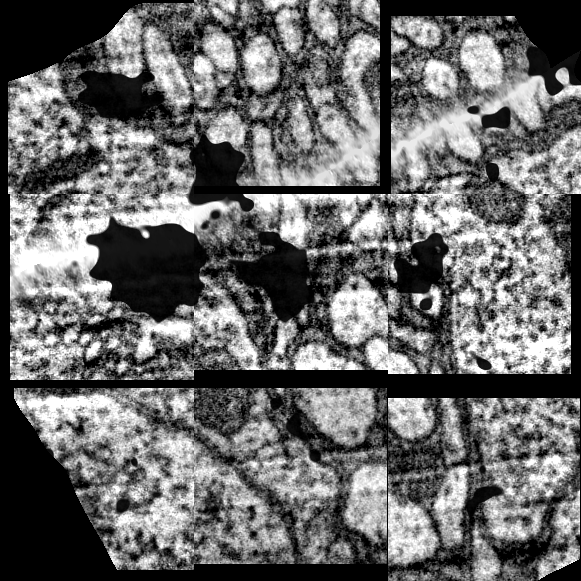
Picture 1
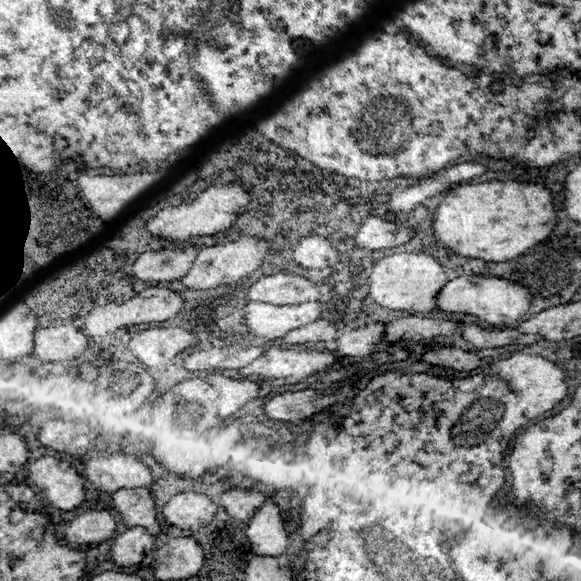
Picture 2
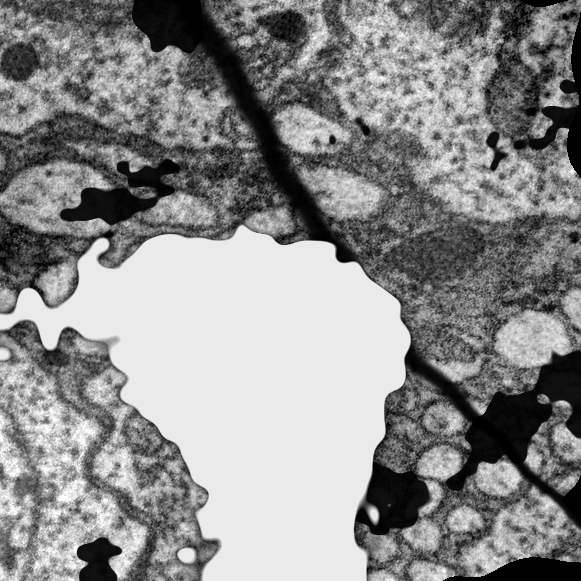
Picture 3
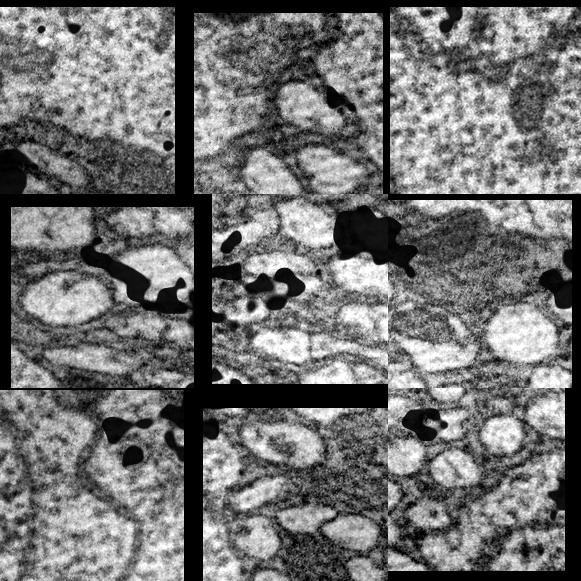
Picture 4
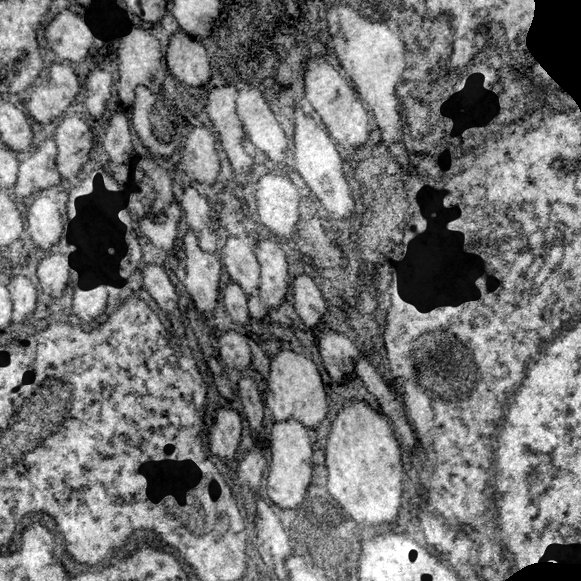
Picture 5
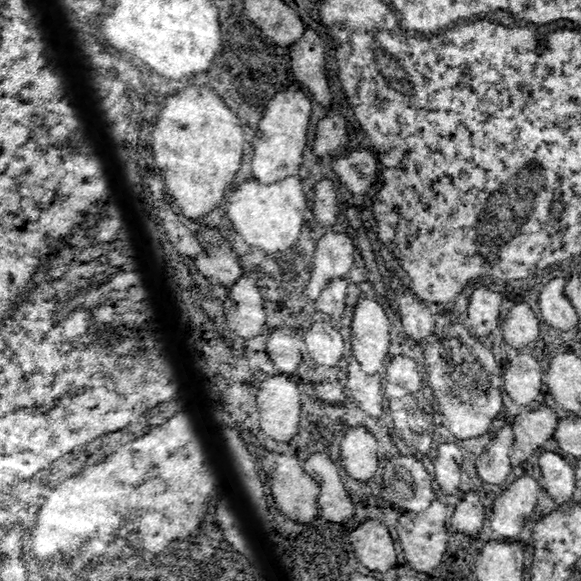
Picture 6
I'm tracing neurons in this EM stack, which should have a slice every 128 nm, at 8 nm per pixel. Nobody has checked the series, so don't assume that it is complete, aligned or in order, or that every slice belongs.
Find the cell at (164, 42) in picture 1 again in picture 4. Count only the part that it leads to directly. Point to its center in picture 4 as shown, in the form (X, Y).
(268, 176)

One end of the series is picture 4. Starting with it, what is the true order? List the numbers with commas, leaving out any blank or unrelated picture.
4, 3, 2, 5, 6, 1

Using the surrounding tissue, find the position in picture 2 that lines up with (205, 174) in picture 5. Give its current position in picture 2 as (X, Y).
(163, 348)

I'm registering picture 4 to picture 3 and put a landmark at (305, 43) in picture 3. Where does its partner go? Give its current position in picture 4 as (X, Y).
(321, 40)

